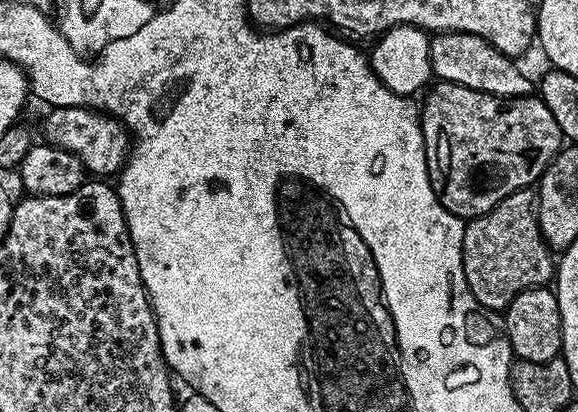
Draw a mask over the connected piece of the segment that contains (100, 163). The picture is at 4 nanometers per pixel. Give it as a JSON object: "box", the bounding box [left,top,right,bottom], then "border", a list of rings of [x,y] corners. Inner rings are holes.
{"box":[42,108,129,177],"border":[[[51,108],[48,113],[43,120],[42,139],[55,148],[74,152],[92,177],[114,177],[127,163],[129,133],[120,120],[105,112],[94,112],[91,108]]]}

